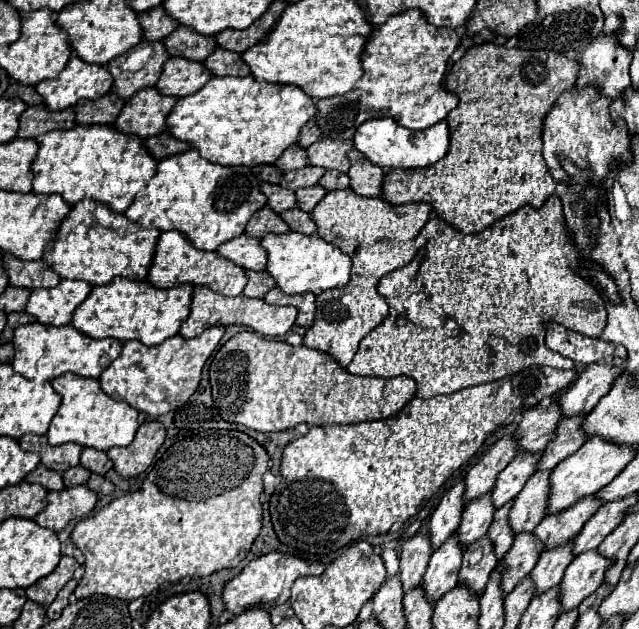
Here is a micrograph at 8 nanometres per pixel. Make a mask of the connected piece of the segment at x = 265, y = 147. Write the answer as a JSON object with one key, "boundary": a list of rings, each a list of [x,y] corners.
{"boundary":[[[248,77],[210,79],[196,95],[178,99],[168,117],[168,131],[180,141],[192,143],[204,159],[220,165],[262,165],[276,159],[296,143],[300,129],[316,115],[316,103],[300,87],[264,83]]]}

